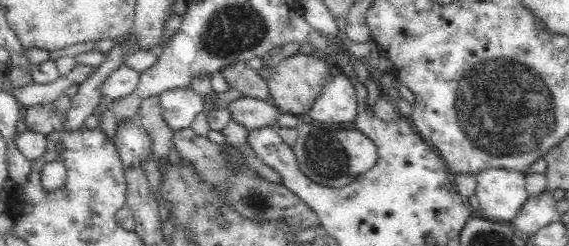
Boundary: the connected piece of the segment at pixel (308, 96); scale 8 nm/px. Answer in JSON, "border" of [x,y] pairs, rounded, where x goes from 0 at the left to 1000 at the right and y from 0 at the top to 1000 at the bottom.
{"border":[[[518,220],[487,248],[471,313],[471,358],[476,415],[496,459],[533,463],[550,431],[564,386],[564,366],[582,305],[580,276],[568,236],[554,236],[548,220]]]}

